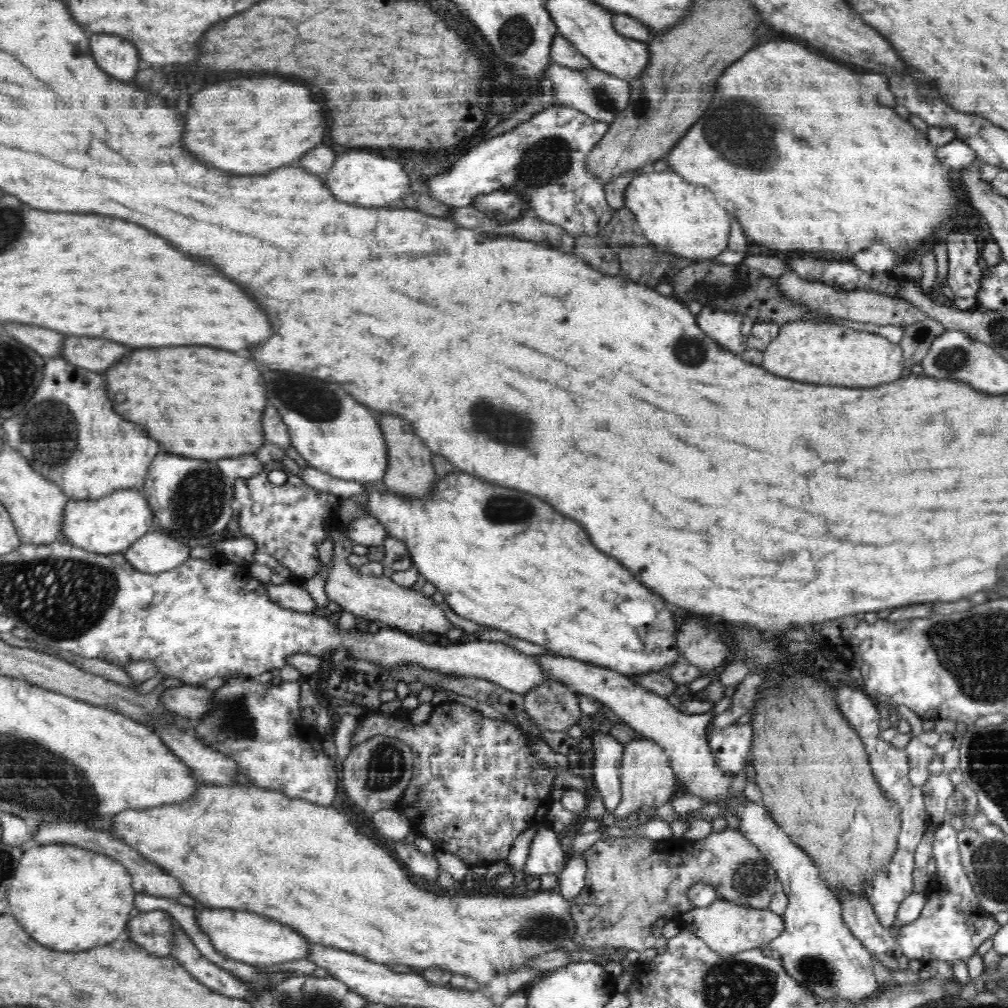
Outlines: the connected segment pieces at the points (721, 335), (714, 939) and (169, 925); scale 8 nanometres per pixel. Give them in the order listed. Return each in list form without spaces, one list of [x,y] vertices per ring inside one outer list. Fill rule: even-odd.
[[[703,306],[695,317],[699,327],[720,346],[730,352],[746,352],[747,340],[753,327],[747,316]]]
[[[717,898],[709,906],[694,907],[681,913],[678,919],[684,928],[706,943],[716,954],[730,956],[742,951],[751,951],[768,944],[784,930],[783,916],[766,909],[743,907],[739,904]]]
[[[161,910],[141,912],[130,918],[125,925],[123,937],[132,940],[156,956],[168,956],[170,942],[174,940],[174,922],[170,913]]]

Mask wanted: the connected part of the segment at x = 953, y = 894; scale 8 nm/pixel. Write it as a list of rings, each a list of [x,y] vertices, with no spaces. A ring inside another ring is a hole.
[[[950,822],[941,823],[935,832],[934,862],[936,865],[934,892],[928,894],[928,904],[922,909],[920,918],[902,926],[902,932],[899,932],[896,940],[908,960],[921,962],[948,960],[950,964],[954,960],[968,960],[972,952],[976,950],[976,946],[980,946],[986,938],[994,936],[1000,930],[1001,925],[994,919],[994,915],[986,916],[982,912],[982,905],[978,906],[978,895],[960,860],[959,840],[956,840],[956,829]],[[980,920],[984,924],[976,924]]]

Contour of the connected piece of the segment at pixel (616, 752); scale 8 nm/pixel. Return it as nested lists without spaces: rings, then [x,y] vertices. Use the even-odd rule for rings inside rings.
[[[591,732],[594,751],[593,780],[610,814],[621,803],[620,769],[624,744],[610,733]]]

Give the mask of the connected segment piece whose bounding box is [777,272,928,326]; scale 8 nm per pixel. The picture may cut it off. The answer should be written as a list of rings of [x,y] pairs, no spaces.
[[[793,272],[784,273],[780,278],[777,278],[780,284],[780,289],[784,295],[790,296],[792,300],[808,305],[810,309],[820,309],[820,311],[828,312],[828,315],[834,317],[845,318],[856,322],[870,322],[886,326],[892,324],[894,326],[911,325],[924,320],[927,316],[922,310],[918,310],[912,303],[901,298],[892,298],[884,296],[879,292],[866,292],[865,290],[854,290],[854,292],[836,291],[834,287],[804,280]]]

